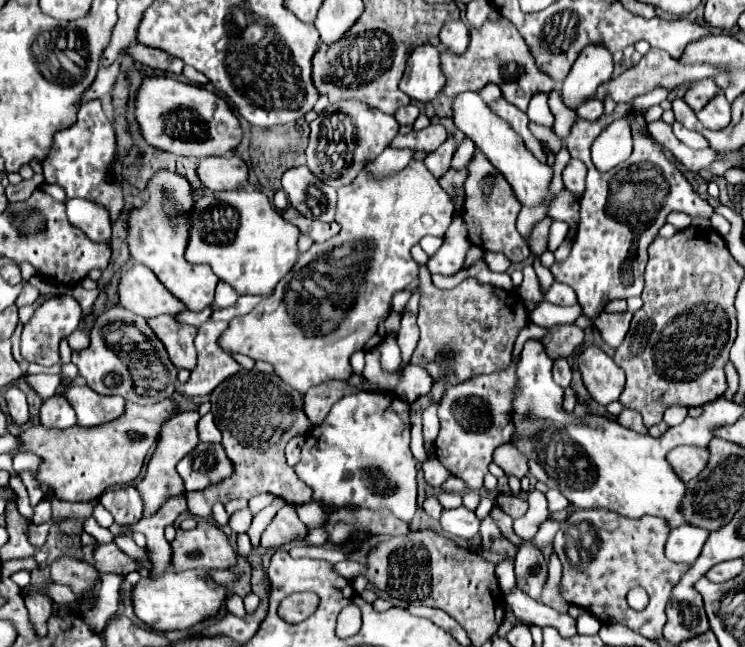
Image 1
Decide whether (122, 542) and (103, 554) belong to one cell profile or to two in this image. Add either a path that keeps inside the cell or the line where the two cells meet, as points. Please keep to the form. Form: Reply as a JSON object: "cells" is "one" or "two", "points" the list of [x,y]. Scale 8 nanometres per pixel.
{"cells":"two","points":[[114,542],[124,553],[126,553],[131,558],[137,561],[145,560]]}

